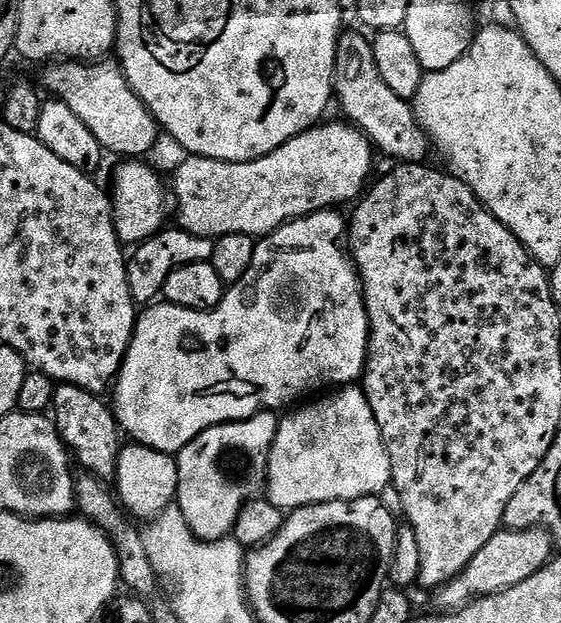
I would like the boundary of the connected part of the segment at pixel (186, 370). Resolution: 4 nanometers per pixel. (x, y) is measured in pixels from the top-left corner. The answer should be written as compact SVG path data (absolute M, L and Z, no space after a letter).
M322 209L319 213L311 213L307 217L289 221L280 229L267 234L256 244L253 263L249 263L249 271L245 271L243 278L224 292L221 303L216 309L196 311L166 303L155 303L138 314L135 334L129 343L123 366L113 386L115 420L119 422L120 430L126 436L127 433L131 436L128 438L132 442L147 445L162 453L177 455L209 427L223 425L227 421L244 421L261 411L283 411L294 406L300 399L306 398L308 396L306 393L310 389L326 390L327 384L331 384L331 387L351 387L362 378L363 370L367 368L367 344L371 338L371 324L367 318L367 308L363 302L363 287L359 284L359 274L355 272L355 264L348 250L344 246L343 249L339 246L342 241L344 244L349 233L348 222L339 213L342 212L335 209Z

